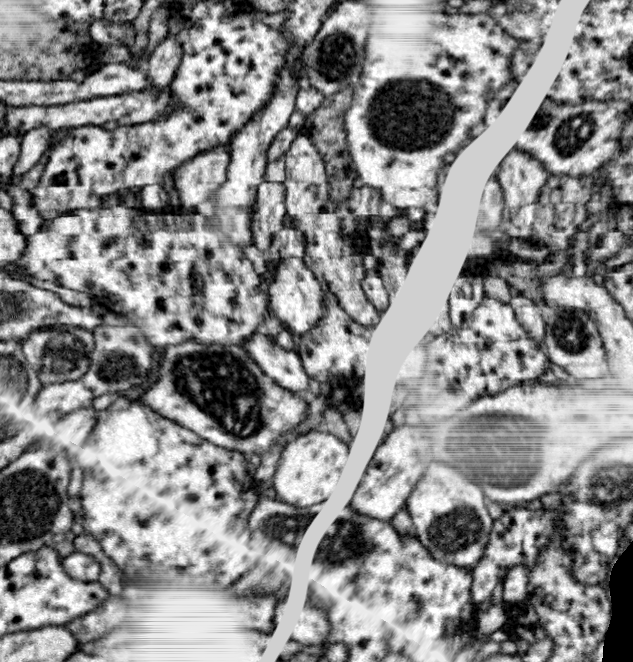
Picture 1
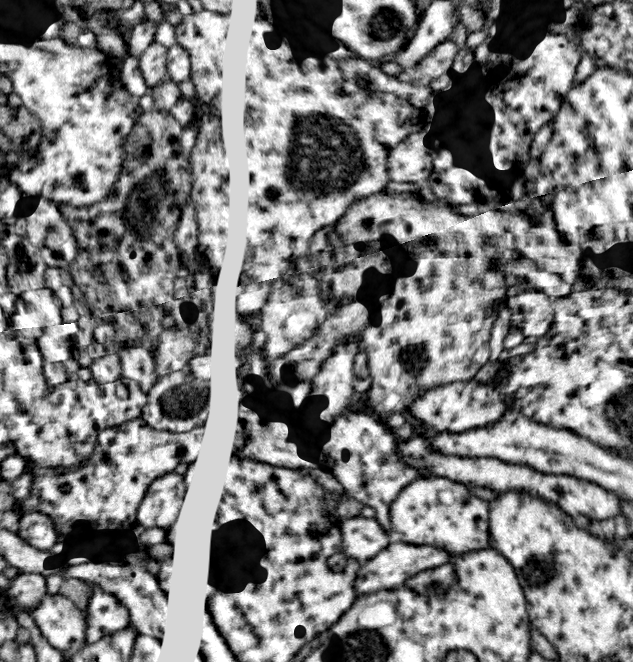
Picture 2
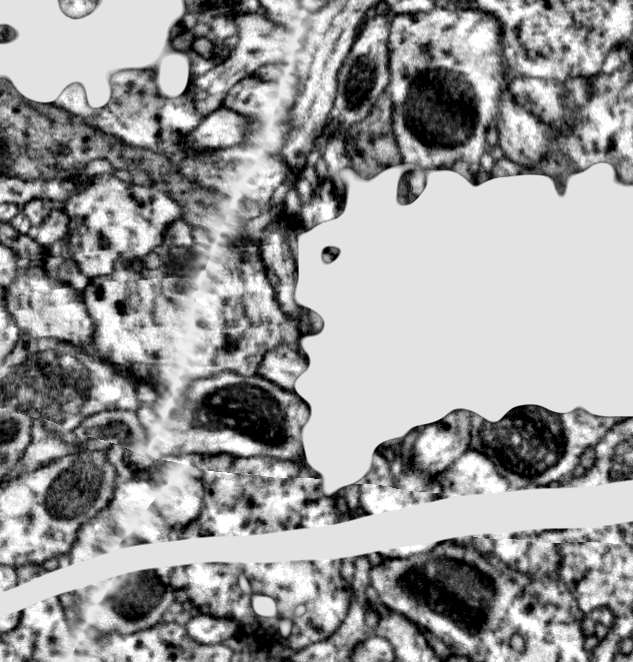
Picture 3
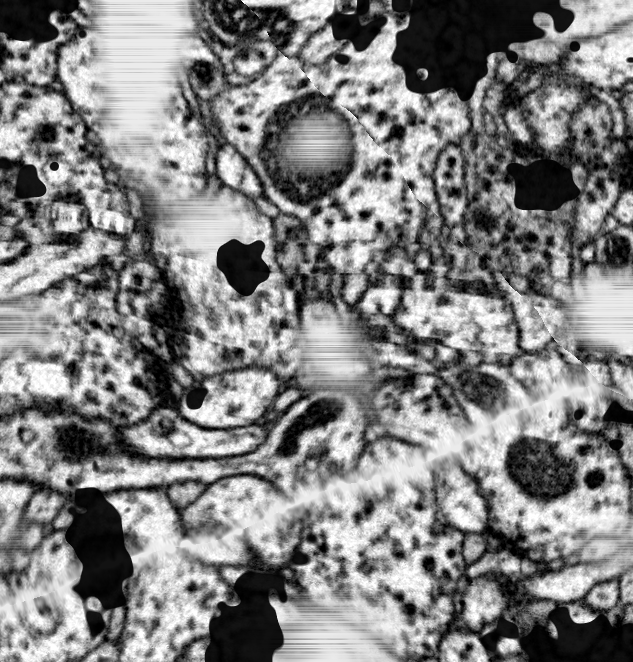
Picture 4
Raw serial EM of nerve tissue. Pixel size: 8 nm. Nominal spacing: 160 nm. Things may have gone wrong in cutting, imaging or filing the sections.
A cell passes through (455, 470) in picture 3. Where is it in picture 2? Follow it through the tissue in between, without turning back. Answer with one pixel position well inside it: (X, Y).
(586, 599)

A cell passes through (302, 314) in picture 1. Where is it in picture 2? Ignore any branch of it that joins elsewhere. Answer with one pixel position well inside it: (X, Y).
(456, 408)

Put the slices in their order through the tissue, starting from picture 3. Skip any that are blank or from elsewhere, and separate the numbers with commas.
3, 1, 4, 2

